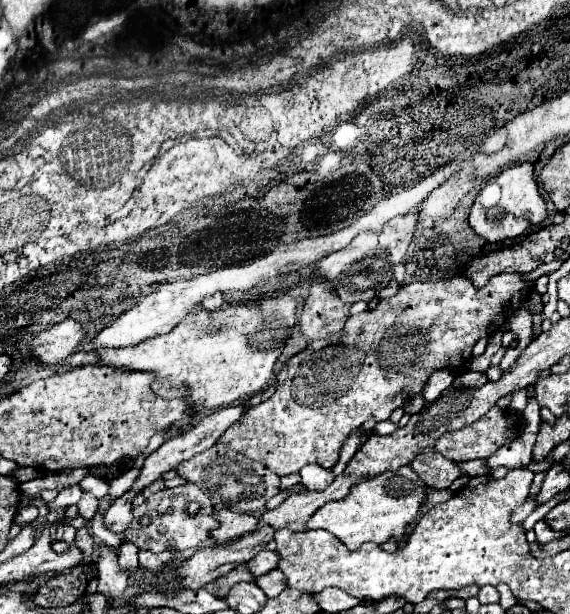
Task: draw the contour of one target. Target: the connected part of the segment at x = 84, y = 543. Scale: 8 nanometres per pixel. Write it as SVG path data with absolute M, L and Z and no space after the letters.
M80 528L80 530L76 532L74 546L76 546L78 550L82 550L82 554L84 554L84 566L92 566L92 564L94 564L94 562L92 562L92 548L94 548L94 540L92 540L92 536L90 536L88 528Z

